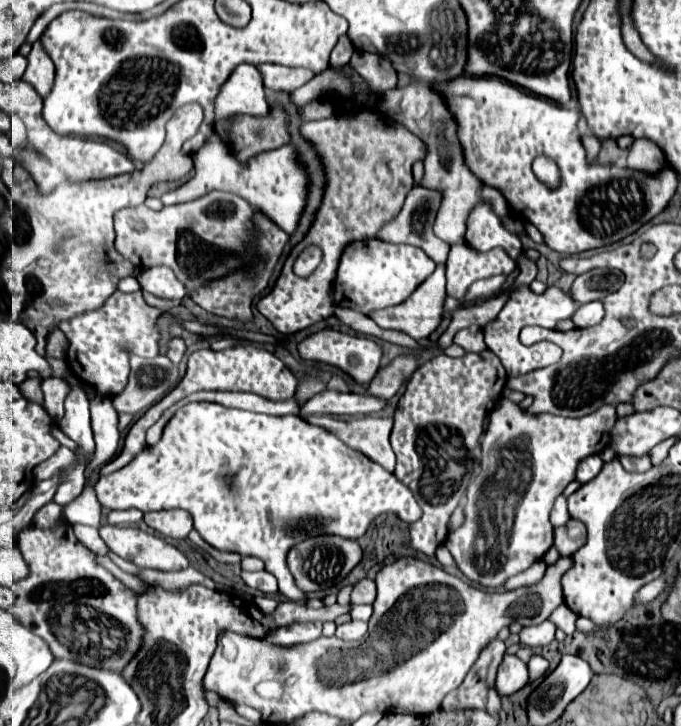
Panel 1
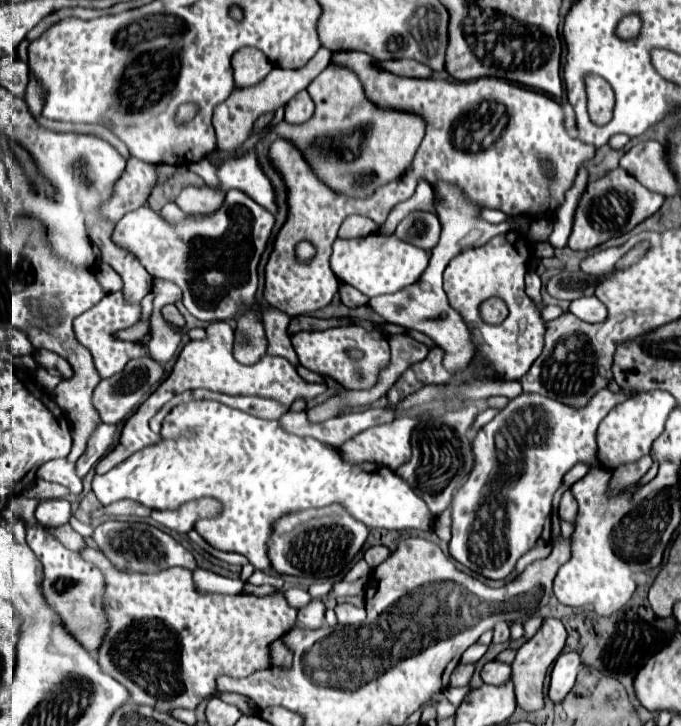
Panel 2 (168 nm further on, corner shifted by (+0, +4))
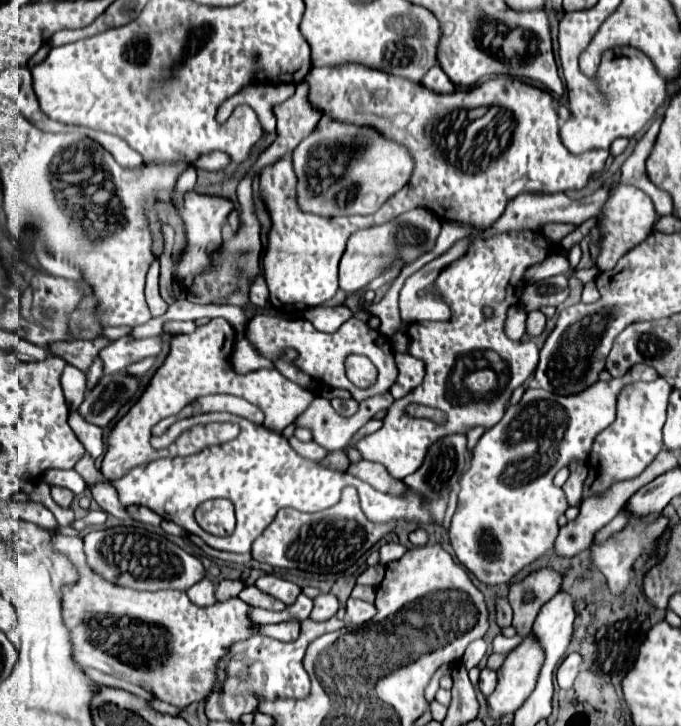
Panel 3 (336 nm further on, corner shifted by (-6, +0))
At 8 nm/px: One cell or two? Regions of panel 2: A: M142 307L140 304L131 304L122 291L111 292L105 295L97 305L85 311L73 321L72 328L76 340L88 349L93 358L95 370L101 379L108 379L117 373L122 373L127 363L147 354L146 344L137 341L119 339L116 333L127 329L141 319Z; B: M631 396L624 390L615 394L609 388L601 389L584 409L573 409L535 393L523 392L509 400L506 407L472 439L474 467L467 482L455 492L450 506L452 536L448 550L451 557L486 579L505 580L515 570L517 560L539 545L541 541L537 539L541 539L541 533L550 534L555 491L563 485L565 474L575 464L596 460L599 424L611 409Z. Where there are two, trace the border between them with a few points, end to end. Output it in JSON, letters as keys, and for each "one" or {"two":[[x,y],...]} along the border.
{"A":"one","B":"one"}

